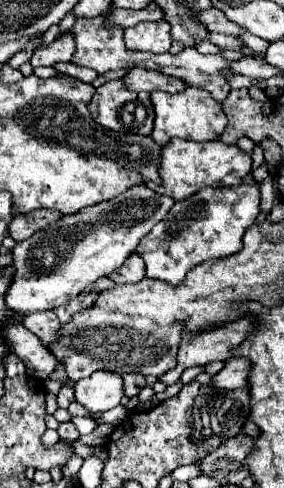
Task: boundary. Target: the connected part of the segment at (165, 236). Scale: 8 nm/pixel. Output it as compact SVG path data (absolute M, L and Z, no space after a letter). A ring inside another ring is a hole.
M258 186L232 188L202 188L190 198L178 200L164 220L160 220L136 248L146 264L146 278L180 284L186 274L200 262L210 258L224 258L242 248L244 232L256 222L260 212Z

